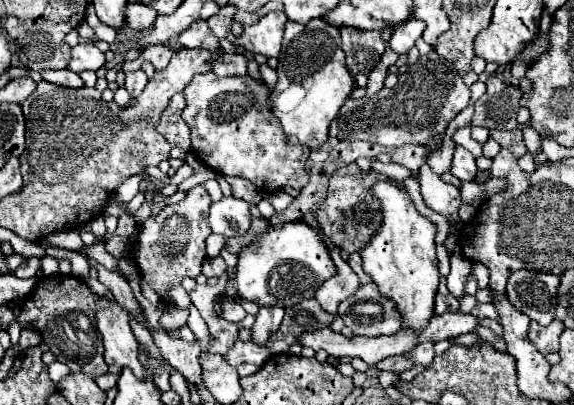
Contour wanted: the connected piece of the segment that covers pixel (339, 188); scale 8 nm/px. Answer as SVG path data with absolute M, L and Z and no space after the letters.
M350 163L342 169L338 169L330 177L328 195L326 195L324 203L320 205L320 209L316 211L316 219L318 219L324 235L346 253L354 253L354 251L360 253L368 245L372 235L376 235L376 231L382 225L380 201L372 195L372 185L376 181L392 181L398 187L402 183L402 181L390 179L390 177L386 177L382 173L376 173L376 171L366 171L364 173L364 171L358 169L356 163Z

